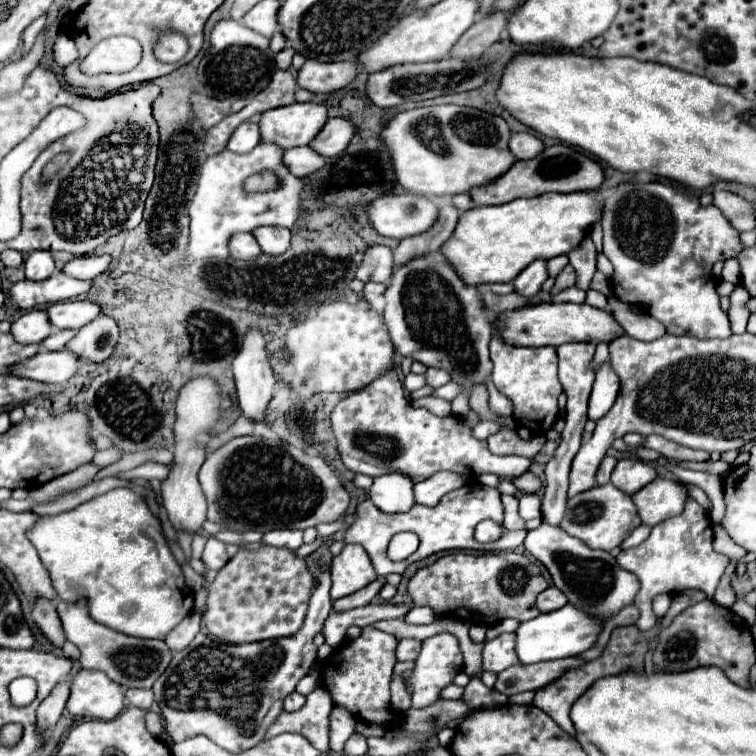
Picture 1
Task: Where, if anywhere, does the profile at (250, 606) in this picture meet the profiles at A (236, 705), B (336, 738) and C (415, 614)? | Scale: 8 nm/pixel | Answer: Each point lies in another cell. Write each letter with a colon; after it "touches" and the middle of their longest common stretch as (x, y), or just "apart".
A: touches (294, 632)
B: apart
C: apart

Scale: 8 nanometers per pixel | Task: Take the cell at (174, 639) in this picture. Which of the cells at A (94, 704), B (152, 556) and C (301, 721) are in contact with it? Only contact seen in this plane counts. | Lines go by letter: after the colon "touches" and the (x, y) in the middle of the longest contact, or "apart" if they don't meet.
A: apart
B: touches (177, 625)
C: apart

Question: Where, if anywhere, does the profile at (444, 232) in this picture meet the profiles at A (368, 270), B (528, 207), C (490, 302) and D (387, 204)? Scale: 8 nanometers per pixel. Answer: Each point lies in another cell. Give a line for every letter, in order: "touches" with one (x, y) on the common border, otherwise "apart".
A: touches (392, 258)
B: touches (452, 234)
C: apart
D: touches (426, 230)

